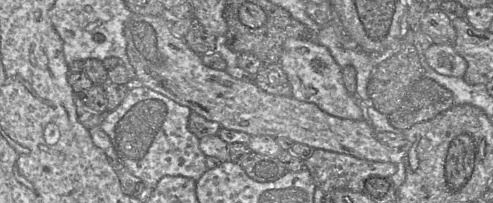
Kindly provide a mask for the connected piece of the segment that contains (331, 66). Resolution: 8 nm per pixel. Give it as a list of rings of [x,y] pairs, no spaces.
[[[288,38],[283,44],[279,64],[292,88],[292,97],[313,103],[329,115],[349,120],[365,119],[365,109],[356,95],[350,94],[344,86],[342,69],[329,50],[317,41]]]

